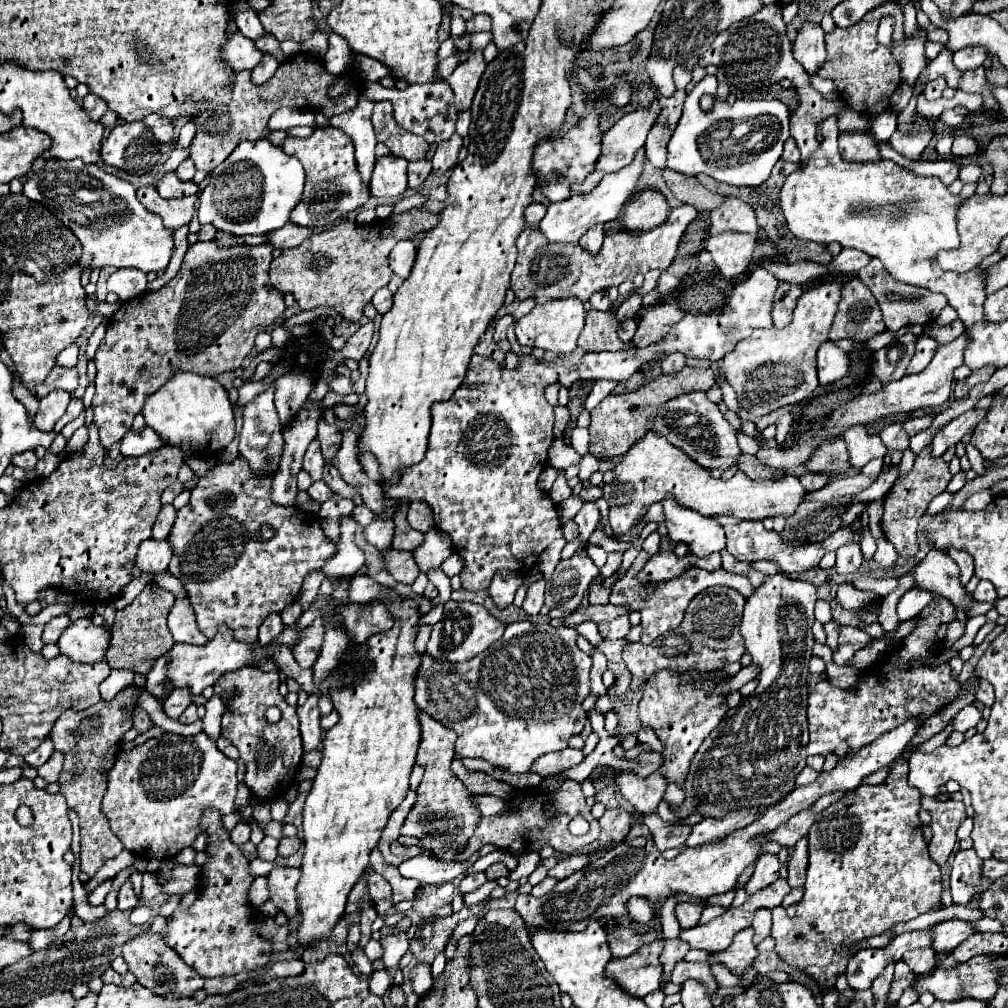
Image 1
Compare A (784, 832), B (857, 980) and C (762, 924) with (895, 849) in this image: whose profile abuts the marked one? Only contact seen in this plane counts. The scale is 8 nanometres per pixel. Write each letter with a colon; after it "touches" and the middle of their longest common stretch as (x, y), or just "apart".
A: touches (822, 810)
B: touches (847, 961)
C: touches (771, 922)

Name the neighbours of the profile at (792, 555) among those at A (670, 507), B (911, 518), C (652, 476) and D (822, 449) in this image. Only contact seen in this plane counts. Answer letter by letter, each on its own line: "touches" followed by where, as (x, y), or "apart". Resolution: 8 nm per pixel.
A: touches (722, 528)
B: apart
C: touches (735, 516)
D: apart

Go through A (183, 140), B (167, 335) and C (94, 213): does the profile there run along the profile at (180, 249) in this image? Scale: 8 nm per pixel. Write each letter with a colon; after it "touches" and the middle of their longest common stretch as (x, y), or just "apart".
A: apart
B: touches (173, 276)
C: touches (172, 251)

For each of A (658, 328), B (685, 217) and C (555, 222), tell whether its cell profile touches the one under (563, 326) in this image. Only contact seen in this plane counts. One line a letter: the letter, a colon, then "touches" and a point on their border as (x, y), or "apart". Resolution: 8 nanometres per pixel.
A: apart
B: touches (561, 298)
C: apart

